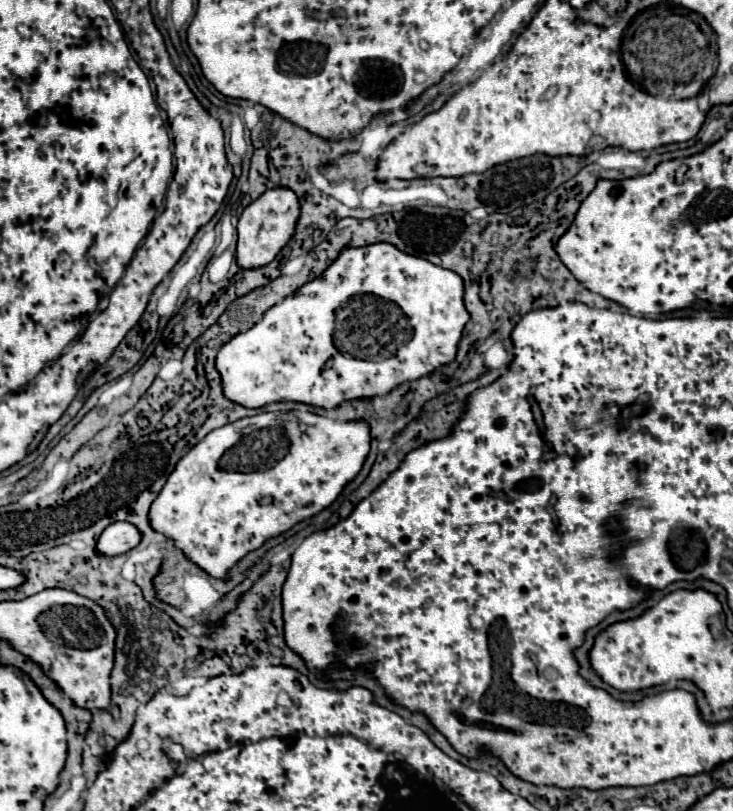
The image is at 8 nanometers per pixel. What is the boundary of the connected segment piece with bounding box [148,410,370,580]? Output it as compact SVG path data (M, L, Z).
M304 410L262 412L212 430L186 456L182 456L162 492L152 502L148 520L154 532L170 538L200 570L212 578L226 580L230 568L234 568L248 552L328 508L342 488L356 478L368 450L370 430L362 420L334 422Z

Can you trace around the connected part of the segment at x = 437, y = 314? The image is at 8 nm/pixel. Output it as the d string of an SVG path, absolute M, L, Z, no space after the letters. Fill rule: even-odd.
M376 242L376 244L360 246L360 248L346 246L340 252L340 256L318 278L306 282L292 296L284 298L282 302L278 302L270 310L266 310L262 320L258 324L254 324L250 330L240 332L230 342L226 342L216 356L216 370L222 380L224 396L244 408L262 408L262 406L276 404L282 400L290 400L290 402L302 402L302 404L318 406L318 408L326 408L326 410L336 410L336 408L340 408L340 404L344 404L348 400L386 396L394 388L398 388L400 384L404 384L408 380L420 380L422 376L434 372L436 368L450 364L456 358L458 342L462 338L462 330L468 320L470 320L470 314L464 306L464 282L456 272L440 268L424 258L406 254L388 242Z

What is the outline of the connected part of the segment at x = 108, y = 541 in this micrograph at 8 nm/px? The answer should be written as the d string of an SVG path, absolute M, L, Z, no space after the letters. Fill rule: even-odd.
M116 522L116 524L110 524L102 532L96 548L104 556L118 556L118 554L124 554L124 552L132 550L134 546L138 546L138 542L140 542L140 532L136 532L136 528L132 528L132 524Z

